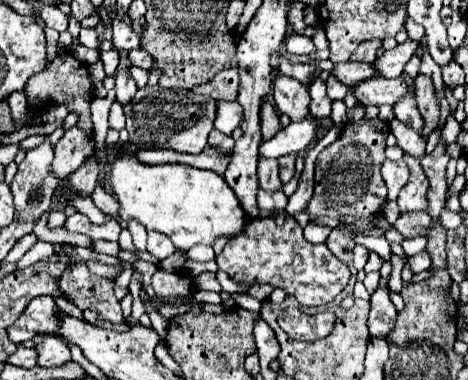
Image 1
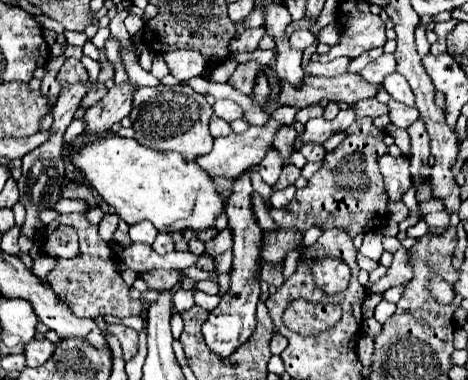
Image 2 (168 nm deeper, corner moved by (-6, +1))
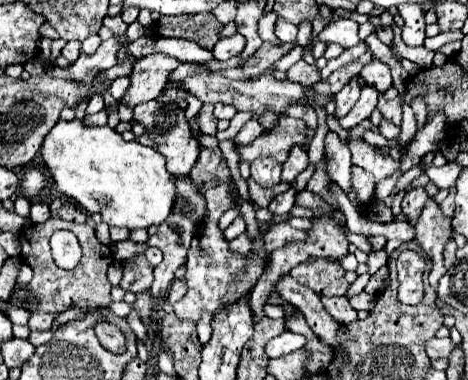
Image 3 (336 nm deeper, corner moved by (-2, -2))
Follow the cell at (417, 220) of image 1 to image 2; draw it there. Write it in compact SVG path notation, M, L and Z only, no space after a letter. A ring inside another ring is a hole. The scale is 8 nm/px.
M394 200L394 202L390 202L388 204L388 218L390 220L394 220L394 222L402 222L406 216L408 216L408 208L404 206L404 202L402 200Z

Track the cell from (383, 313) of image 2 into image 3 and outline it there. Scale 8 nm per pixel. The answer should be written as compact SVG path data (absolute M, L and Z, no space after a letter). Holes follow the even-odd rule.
M284 331L280 337L274 337L268 345L266 345L266 355L268 357L282 357L282 355L288 355L300 347L306 345L306 337L304 335L298 335L298 333L292 333L292 331Z

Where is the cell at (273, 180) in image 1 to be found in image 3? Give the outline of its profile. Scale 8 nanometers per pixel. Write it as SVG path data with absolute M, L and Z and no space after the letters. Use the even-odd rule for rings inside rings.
M260 157L252 161L250 169L252 169L252 179L262 187L274 187L276 183L280 183L282 165L270 157Z

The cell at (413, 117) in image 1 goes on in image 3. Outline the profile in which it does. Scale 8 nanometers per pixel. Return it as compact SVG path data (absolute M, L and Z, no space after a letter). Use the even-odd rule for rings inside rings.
M374 59L370 65L366 65L366 67L360 71L360 75L362 75L362 79L364 79L368 85L376 87L380 93L386 93L386 91L392 87L392 75L390 75L388 65L384 65L384 63L376 61L376 59Z

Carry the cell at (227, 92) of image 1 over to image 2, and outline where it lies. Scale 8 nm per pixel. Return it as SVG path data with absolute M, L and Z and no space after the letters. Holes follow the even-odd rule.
M250 60L246 64L238 64L238 68L230 76L228 84L234 86L236 90L240 90L242 94L248 94L248 92L252 92L256 76L260 74L260 70L262 70L262 64L256 62L256 60Z

